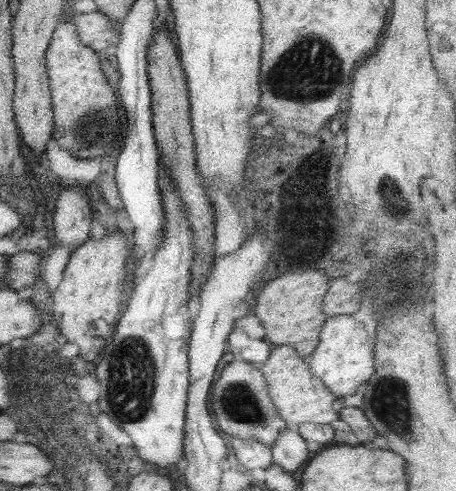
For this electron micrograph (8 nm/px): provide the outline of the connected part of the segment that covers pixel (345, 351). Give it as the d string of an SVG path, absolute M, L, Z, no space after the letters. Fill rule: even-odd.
M336 315L325 319L314 351L307 359L308 370L336 398L352 395L358 385L374 373L373 341L353 315Z

